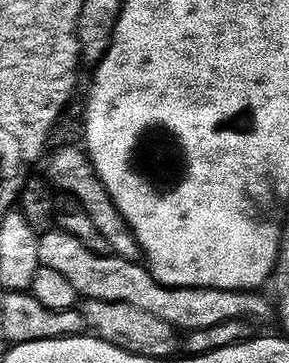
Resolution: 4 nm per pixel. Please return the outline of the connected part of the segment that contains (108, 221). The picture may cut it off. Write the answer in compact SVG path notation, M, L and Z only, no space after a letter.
M68 145L65 149L58 150L52 158L50 157L47 158L49 161L46 177L53 190L69 197L75 197L82 203L84 210L94 219L94 227L98 227L98 231L102 231L102 239L106 239L106 243L110 243L115 256L127 261L140 261L142 257L140 243L122 211L112 201L112 197L108 194L87 152L83 148L75 149L74 146Z

